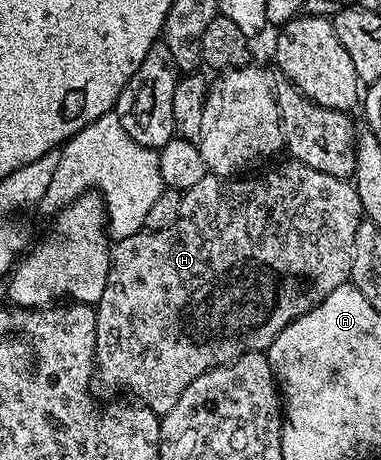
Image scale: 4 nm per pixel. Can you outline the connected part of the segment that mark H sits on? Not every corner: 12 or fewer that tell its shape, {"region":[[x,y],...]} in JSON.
{"region":[[287,160],[127,236],[95,377],[164,415],[352,277],[362,200]]}

